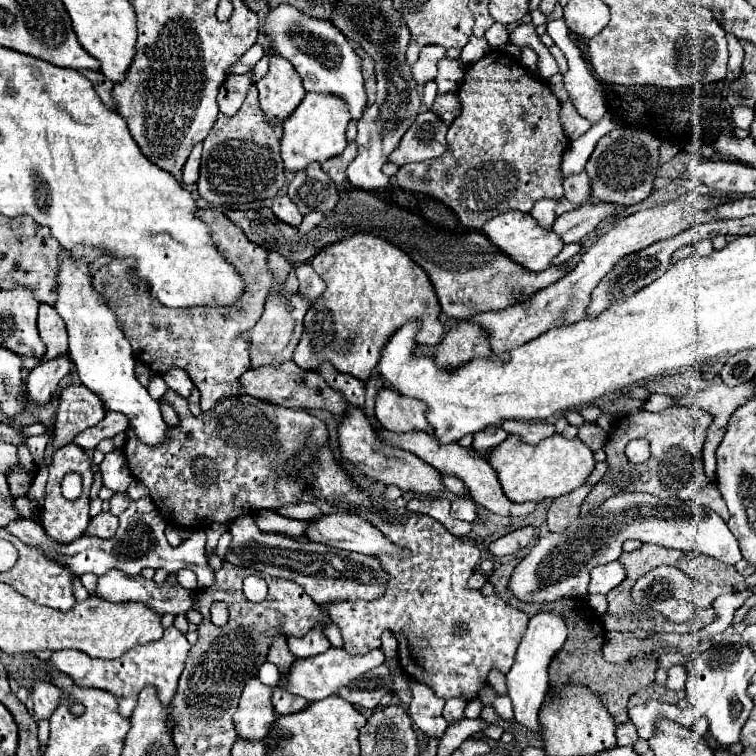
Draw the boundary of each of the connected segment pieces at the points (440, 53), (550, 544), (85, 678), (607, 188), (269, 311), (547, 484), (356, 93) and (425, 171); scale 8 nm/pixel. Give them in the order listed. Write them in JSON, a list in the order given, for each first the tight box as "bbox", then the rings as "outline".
[{"bbox":[413,47,445,89],"outline":[[[425,47],[419,53],[417,63],[413,65],[413,81],[417,83],[417,87],[421,89],[425,83],[435,81],[437,77],[437,61],[445,57],[445,49],[443,47]]]},{"bbox":[509,493,741,603],"outline":[[[621,493],[589,515],[579,515],[565,533],[543,535],[511,573],[509,589],[523,603],[551,603],[563,597],[585,597],[589,571],[615,561],[627,539],[655,543],[679,551],[697,551],[721,563],[735,565],[741,559],[739,539],[711,509],[683,507],[675,499],[659,499],[649,493]]]},{"bbox":[49,627,189,731],"outline":[[[167,627],[163,637],[159,641],[151,641],[147,645],[135,647],[131,649],[127,655],[123,655],[121,659],[113,659],[113,661],[105,661],[105,659],[93,659],[81,651],[73,651],[73,649],[63,649],[53,653],[53,657],[49,659],[49,663],[53,663],[53,667],[57,667],[61,673],[69,675],[75,683],[79,683],[81,687],[95,687],[95,689],[103,689],[109,691],[117,697],[119,701],[119,713],[123,719],[129,719],[135,705],[137,705],[137,695],[143,687],[153,685],[157,689],[157,697],[161,701],[161,705],[165,707],[167,713],[167,729],[173,731],[175,727],[175,719],[173,719],[173,695],[177,691],[177,681],[181,677],[187,653],[189,653],[189,641],[185,635],[181,635],[179,629],[175,627]]]},{"bbox":[585,125,661,205],"outline":[[[623,125],[613,129],[609,135],[601,137],[585,165],[585,171],[591,177],[591,201],[635,205],[647,199],[653,191],[655,175],[661,169],[659,147],[661,139],[639,127]]]},{"bbox":[241,251,309,369],"outline":[[[271,251],[269,253],[269,267],[273,267],[275,281],[273,281],[273,287],[267,295],[265,311],[263,311],[261,319],[255,323],[255,327],[245,331],[245,335],[241,333],[241,339],[249,343],[251,367],[253,369],[259,369],[259,367],[265,367],[265,365],[277,367],[277,365],[293,359],[293,351],[295,351],[299,337],[303,333],[303,317],[307,313],[307,307],[309,307],[305,303],[305,299],[301,299],[297,293],[295,295],[283,295],[283,283],[285,283],[289,269],[291,269],[291,263],[283,255],[279,255],[277,251]]]},{"bbox":[487,433,595,503],"outline":[[[559,433],[537,445],[521,443],[521,439],[509,435],[499,447],[491,449],[491,453],[487,455],[487,463],[497,471],[503,493],[513,503],[541,501],[549,497],[555,499],[567,495],[573,489],[581,487],[595,467],[593,451],[581,439],[565,439]]]},{"bbox":[265,7,367,121],"outline":[[[275,7],[269,11],[265,21],[265,33],[275,47],[275,51],[293,63],[297,73],[303,79],[305,91],[337,95],[347,103],[351,121],[359,121],[367,107],[367,93],[363,87],[361,57],[349,45],[349,39],[331,23],[309,19],[301,15],[295,7]]]},{"bbox":[395,51,569,231],"outline":[[[489,51],[483,59],[479,59],[477,63],[473,63],[473,65],[469,65],[469,67],[465,69],[465,81],[463,81],[463,85],[461,85],[461,89],[459,89],[457,95],[459,95],[463,107],[461,107],[459,117],[451,123],[451,127],[449,127],[449,131],[447,131],[447,151],[445,151],[445,155],[441,155],[441,159],[433,159],[433,161],[429,161],[429,163],[419,163],[419,165],[417,165],[417,163],[409,163],[409,165],[401,167],[399,173],[395,175],[399,187],[403,187],[403,189],[407,189],[407,191],[415,191],[415,193],[429,195],[429,197],[433,197],[433,199],[439,199],[441,203],[445,203],[447,207],[451,207],[451,209],[457,213],[459,221],[461,221],[467,229],[475,229],[475,231],[481,231],[481,227],[483,227],[489,219],[493,219],[493,217],[497,217],[497,215],[501,215],[501,213],[509,213],[509,211],[523,211],[523,213],[529,213],[531,207],[533,207],[533,203],[535,203],[537,199],[543,199],[543,197],[551,197],[551,199],[557,199],[557,201],[563,199],[561,157],[563,157],[563,151],[565,151],[567,145],[569,145],[569,139],[565,137],[563,127],[561,127],[559,117],[557,117],[557,115],[559,115],[559,101],[557,101],[557,97],[551,93],[551,89],[549,89],[549,85],[547,85],[545,81],[541,81],[541,79],[533,77],[529,71],[521,69],[521,63],[519,63],[513,55],[509,55],[509,53],[505,53],[505,51]]]}]

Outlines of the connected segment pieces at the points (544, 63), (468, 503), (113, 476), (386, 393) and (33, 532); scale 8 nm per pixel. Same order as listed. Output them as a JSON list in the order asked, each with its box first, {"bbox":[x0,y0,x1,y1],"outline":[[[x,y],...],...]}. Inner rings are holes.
[{"bbox":[509,23,555,81],"outline":[[[521,23],[519,27],[513,29],[513,33],[511,33],[509,39],[511,39],[511,43],[513,43],[515,47],[519,47],[519,49],[531,47],[531,49],[539,55],[539,67],[541,67],[541,71],[545,71],[545,73],[541,73],[541,75],[549,81],[549,69],[555,67],[555,61],[553,61],[553,57],[549,55],[549,49],[539,41],[539,35],[535,33],[533,23]],[[549,63],[553,63],[553,67],[549,67]]]},{"bbox":[451,497,477,521],"outline":[[[457,497],[457,501],[453,501],[453,505],[451,505],[451,515],[461,521],[473,521],[477,517],[473,499],[471,497],[467,497],[467,499]]]},{"bbox":[99,449,134,491],"outline":[[[123,449],[105,455],[103,463],[99,465],[99,471],[103,475],[103,485],[113,491],[127,491],[129,483],[134,480]]]},{"bbox":[375,389,427,433],"outline":[[[381,389],[375,401],[375,415],[379,423],[393,433],[427,431],[425,407],[417,399],[405,399],[393,389]]]},{"bbox":[5,517,49,547],"outline":[[[19,517],[19,519],[11,521],[5,529],[7,529],[11,535],[19,537],[23,543],[39,545],[39,547],[49,547],[49,539],[45,539],[45,533],[41,531],[41,527],[39,527],[33,519]]]}]

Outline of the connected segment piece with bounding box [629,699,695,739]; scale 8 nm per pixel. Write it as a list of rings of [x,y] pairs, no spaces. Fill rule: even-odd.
[[[657,699],[629,707],[629,719],[637,727],[641,739],[649,739],[653,733],[657,733],[655,723],[659,723],[661,719],[669,719],[681,727],[691,727],[695,723],[691,709],[681,709],[677,705],[657,701]]]

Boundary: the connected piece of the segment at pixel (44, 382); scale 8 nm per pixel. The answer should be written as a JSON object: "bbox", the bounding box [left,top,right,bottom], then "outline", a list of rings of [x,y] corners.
{"bbox":[27,355,69,407],"outline":[[[61,355],[53,361],[45,361],[39,367],[35,367],[27,377],[27,401],[37,407],[49,403],[59,381],[65,375],[69,375],[67,355]]]}

